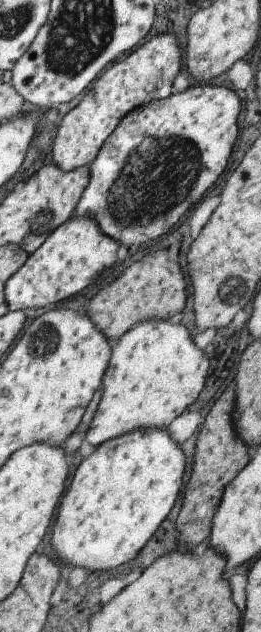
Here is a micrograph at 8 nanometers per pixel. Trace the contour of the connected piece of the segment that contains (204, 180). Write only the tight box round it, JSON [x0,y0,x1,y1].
[74,86,240,249]

